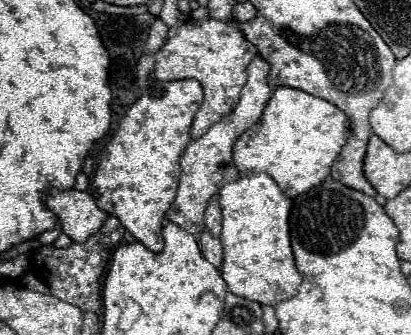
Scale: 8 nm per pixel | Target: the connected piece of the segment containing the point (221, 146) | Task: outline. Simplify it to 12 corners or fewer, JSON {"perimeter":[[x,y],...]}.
{"perimeter":[[256,57],[238,105],[192,139],[166,219],[194,237],[210,197],[236,179],[232,147],[272,91]]}

